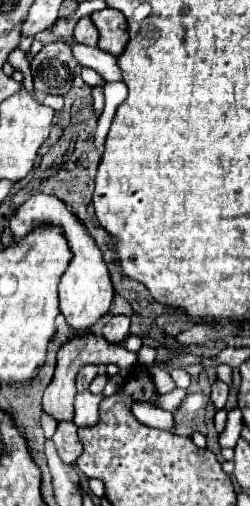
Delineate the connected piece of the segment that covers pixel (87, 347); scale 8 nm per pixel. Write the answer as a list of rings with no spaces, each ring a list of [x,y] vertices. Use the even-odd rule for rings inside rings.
[[[89,335],[89,337],[73,337],[69,343],[65,343],[61,347],[61,351],[57,353],[57,369],[55,369],[55,377],[51,381],[51,385],[47,387],[45,395],[43,395],[43,409],[47,415],[51,415],[57,423],[61,421],[73,421],[73,399],[75,399],[75,377],[79,373],[81,367],[85,365],[117,365],[119,369],[131,369],[137,363],[137,355],[127,351],[123,345],[109,345],[103,337],[97,335]]]

